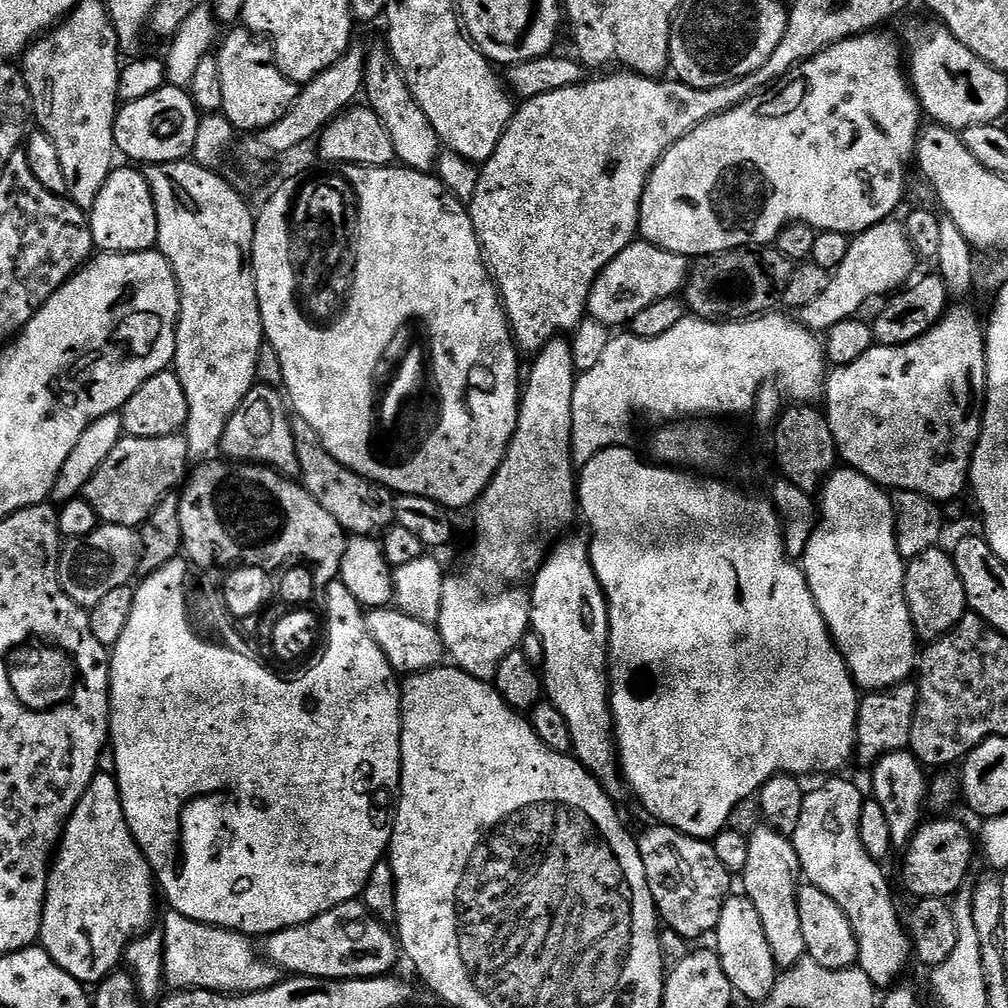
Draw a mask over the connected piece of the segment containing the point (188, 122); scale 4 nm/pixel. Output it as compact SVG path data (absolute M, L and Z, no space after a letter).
M165 86L146 98L119 105L114 122L116 151L136 166L178 162L193 155L202 116L191 95L183 88Z

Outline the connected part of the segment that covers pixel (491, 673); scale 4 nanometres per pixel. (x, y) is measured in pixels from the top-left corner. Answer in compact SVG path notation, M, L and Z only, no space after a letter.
M449 575L442 586L442 610L438 614L435 627L444 643L447 659L455 667L474 678L492 682L498 674L498 666L502 666L502 658L523 645L524 636L532 627L532 597L527 591L496 592L493 596L487 596L474 585L467 584L462 577Z

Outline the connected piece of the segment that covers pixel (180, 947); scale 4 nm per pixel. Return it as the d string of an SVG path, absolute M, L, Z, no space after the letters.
M169 911L164 920L164 976L167 985L175 991L206 989L228 995L257 992L277 983L278 972L258 951L243 932L230 932L227 928L211 928L188 920L182 914Z

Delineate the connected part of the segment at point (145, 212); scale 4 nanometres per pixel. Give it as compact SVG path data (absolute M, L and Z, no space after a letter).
M136 166L113 167L90 210L92 243L101 253L151 252L158 238L158 214L143 171Z

